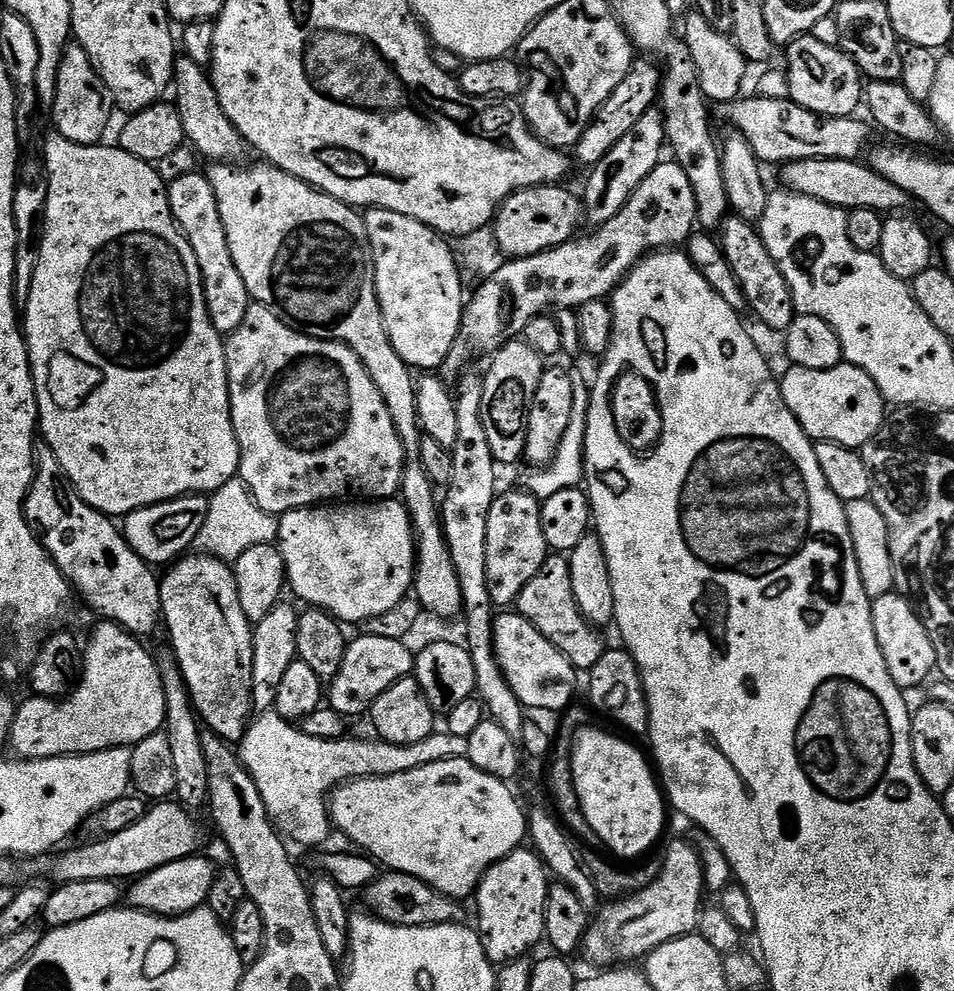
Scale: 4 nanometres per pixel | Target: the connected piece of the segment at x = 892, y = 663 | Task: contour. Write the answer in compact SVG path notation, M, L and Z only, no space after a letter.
M891 591L872 601L874 634L878 638L882 658L886 658L886 670L890 670L890 678L894 678L894 682L901 690L916 688L924 683L927 685L928 675L936 672L936 655L930 642L930 634L913 601L911 604L908 599L907 595Z

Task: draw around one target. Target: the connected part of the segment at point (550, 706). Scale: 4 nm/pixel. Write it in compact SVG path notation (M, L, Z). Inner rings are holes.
M504 610L497 615L496 623L492 625L492 639L502 674L506 682L510 682L510 690L514 690L525 709L541 708L544 712L560 712L575 698L578 670L566 658L566 654L562 654L562 650L554 647L528 619L520 615L519 611Z

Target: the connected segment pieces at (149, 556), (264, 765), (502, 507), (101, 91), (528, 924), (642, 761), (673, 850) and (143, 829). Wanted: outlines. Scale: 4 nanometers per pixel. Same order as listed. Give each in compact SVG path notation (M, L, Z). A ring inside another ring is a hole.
M193 494L129 512L122 520L122 531L126 542L132 547L134 554L138 554L138 558L145 560L149 566L171 565L195 545L208 517L208 501L207 495Z
M271 708L259 713L249 723L243 739L239 741L238 755L254 778L268 815L276 821L279 831L291 843L320 848L332 835L328 797L341 784L362 777L389 777L390 774L405 773L406 770L454 757L466 758L469 752L467 739L447 732L433 732L422 742L402 745L386 743L379 738L371 739L351 736L340 740L311 738Z
M527 490L501 491L490 506L490 518L486 522L486 586L490 586L490 598L497 609L504 610L515 605L522 590L526 590L526 585L534 579L534 574L538 574L538 570L542 570L542 562L546 562L550 555L546 534L542 534L540 506L541 501Z
M72 42L64 50L61 58L61 68L58 70L57 97L50 111L55 131L62 138L75 144L100 144L103 141L104 131L112 120L114 105L112 95L108 93L106 82L94 70L94 62L82 50L80 45Z
M521 846L502 858L480 879L474 893L476 921L482 950L493 966L503 966L523 960L536 943L545 939L546 902L550 887L550 873L535 851Z
M600 728L582 729L570 744L572 773L582 814L586 814L586 822L598 834L601 845L624 860L636 860L659 842L666 800L649 757L644 757L631 739L620 736L611 736Z
M676 840L665 852L662 852L664 868L657 875L655 881L645 886L644 889L633 892L621 899L613 899L605 903L595 913L594 919L588 925L588 933L584 935L582 956L592 964L597 964L597 969L608 970L613 966L623 965L625 962L643 961L658 946L683 936L693 935L700 927L700 914L705 907L706 889L704 887L704 871L700 855L695 847L684 840Z
M156 802L149 807L145 816L134 822L134 826L126 826L126 830L118 830L118 834L113 836L93 839L88 842L92 844L72 848L69 852L37 855L40 856L37 860L25 862L24 872L28 876L49 876L56 880L52 882L57 885L99 880L131 882L147 872L187 856L195 856L201 851L200 828L192 821L192 816L193 813L179 803Z

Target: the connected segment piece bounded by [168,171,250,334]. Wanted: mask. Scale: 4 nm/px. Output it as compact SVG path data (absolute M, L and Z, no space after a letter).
M203 171L188 172L168 184L168 201L176 224L198 258L210 322L214 322L221 334L231 334L238 330L238 326L242 326L250 297L246 282L242 282L242 274L238 274L238 266L234 266L230 242L226 242L226 226L222 226L222 214L218 214L218 198L214 198L214 186L210 186Z

